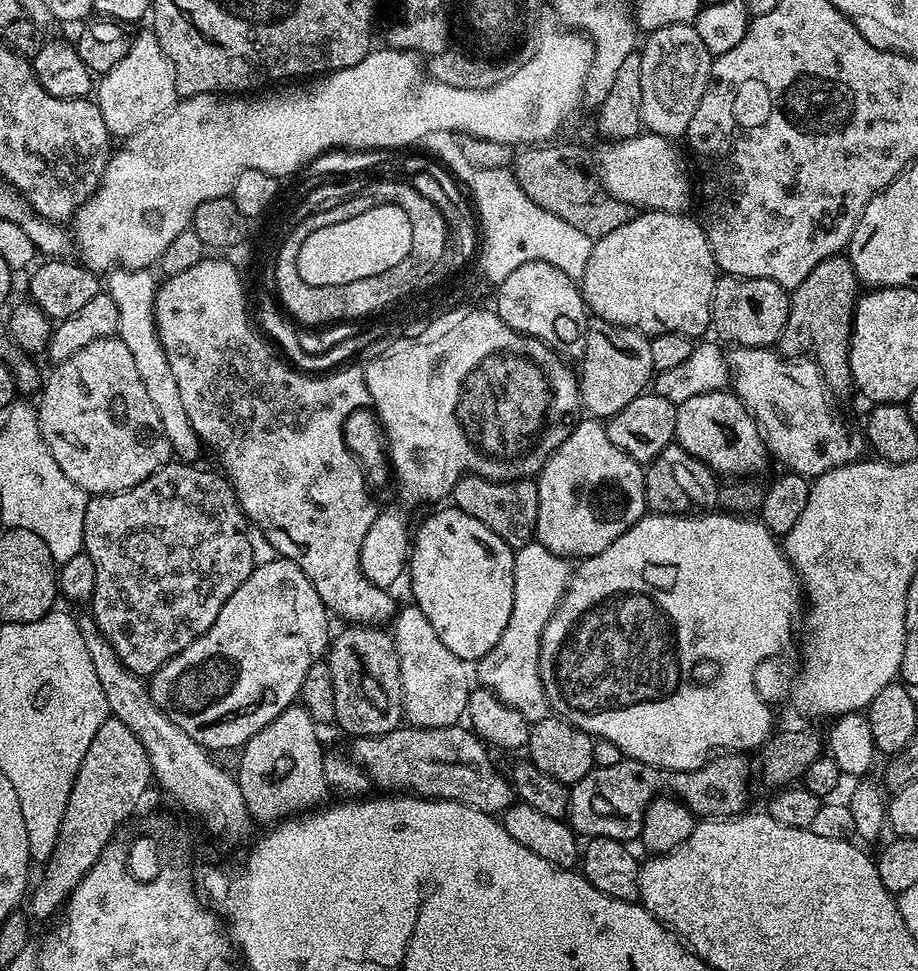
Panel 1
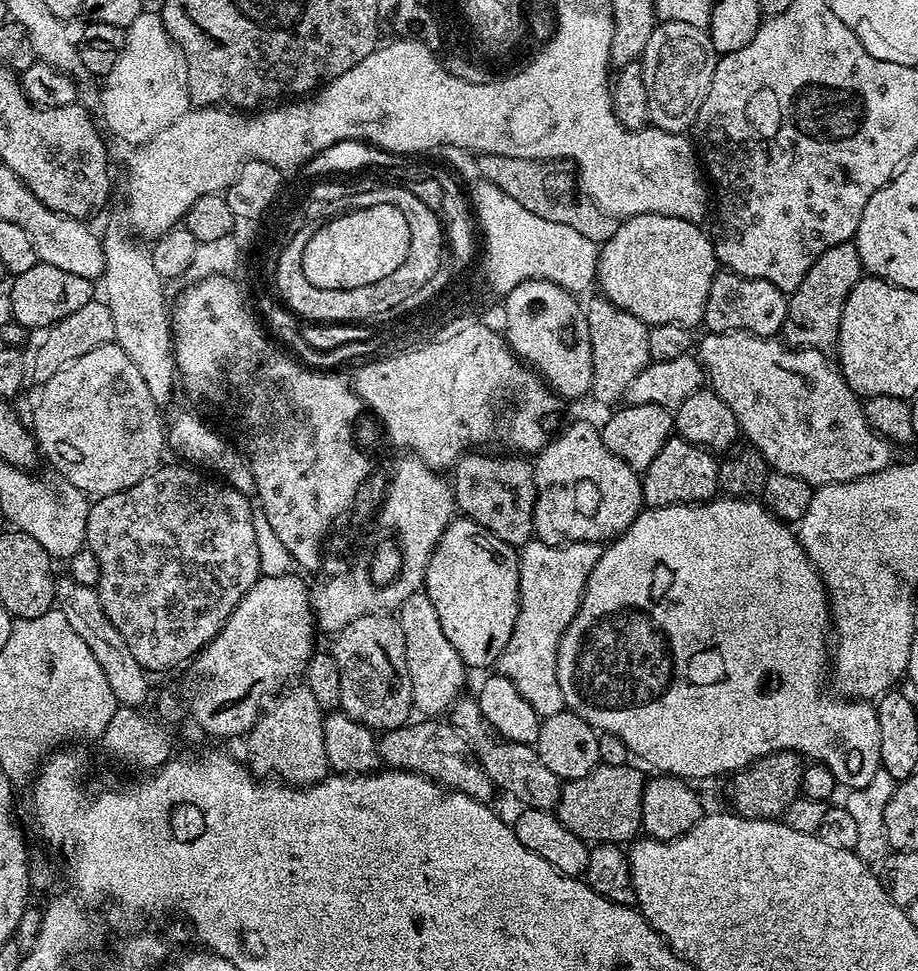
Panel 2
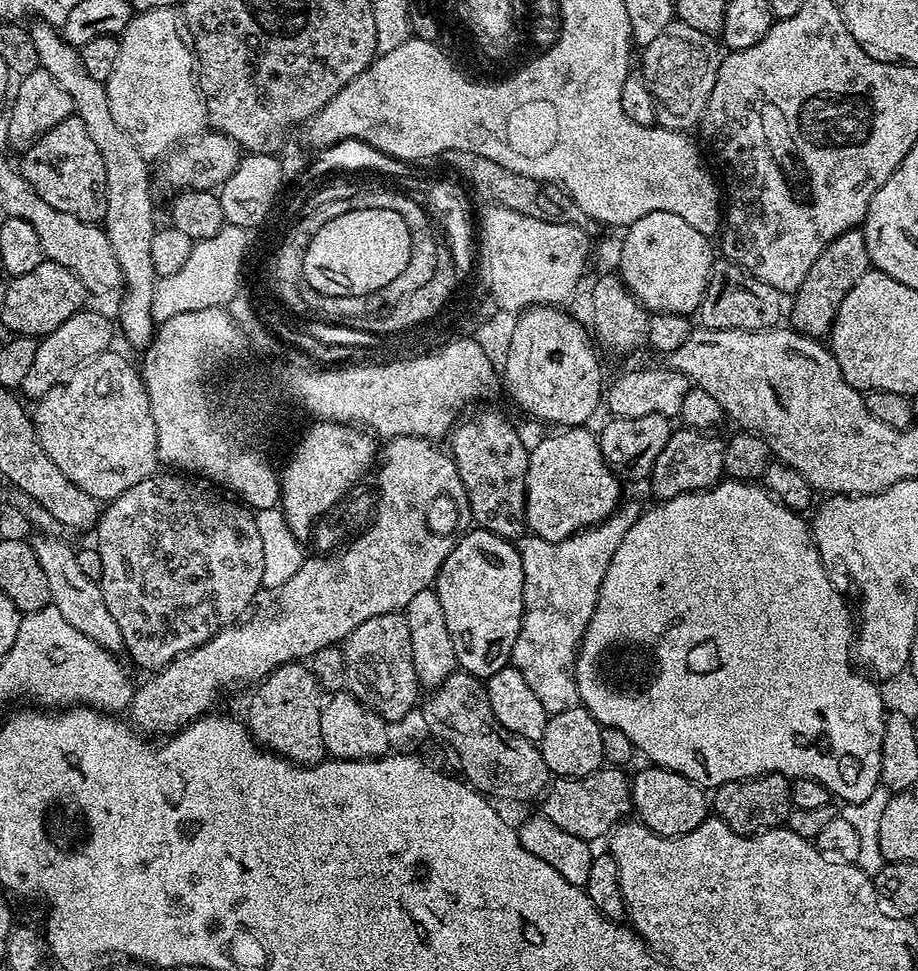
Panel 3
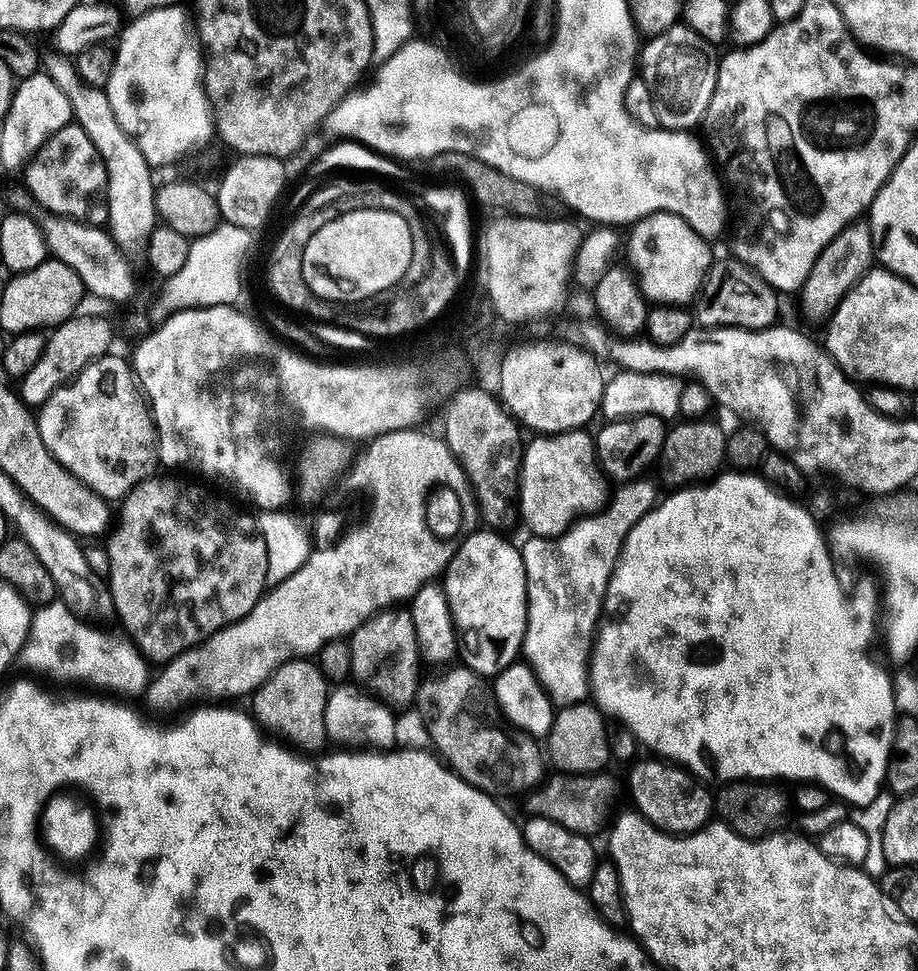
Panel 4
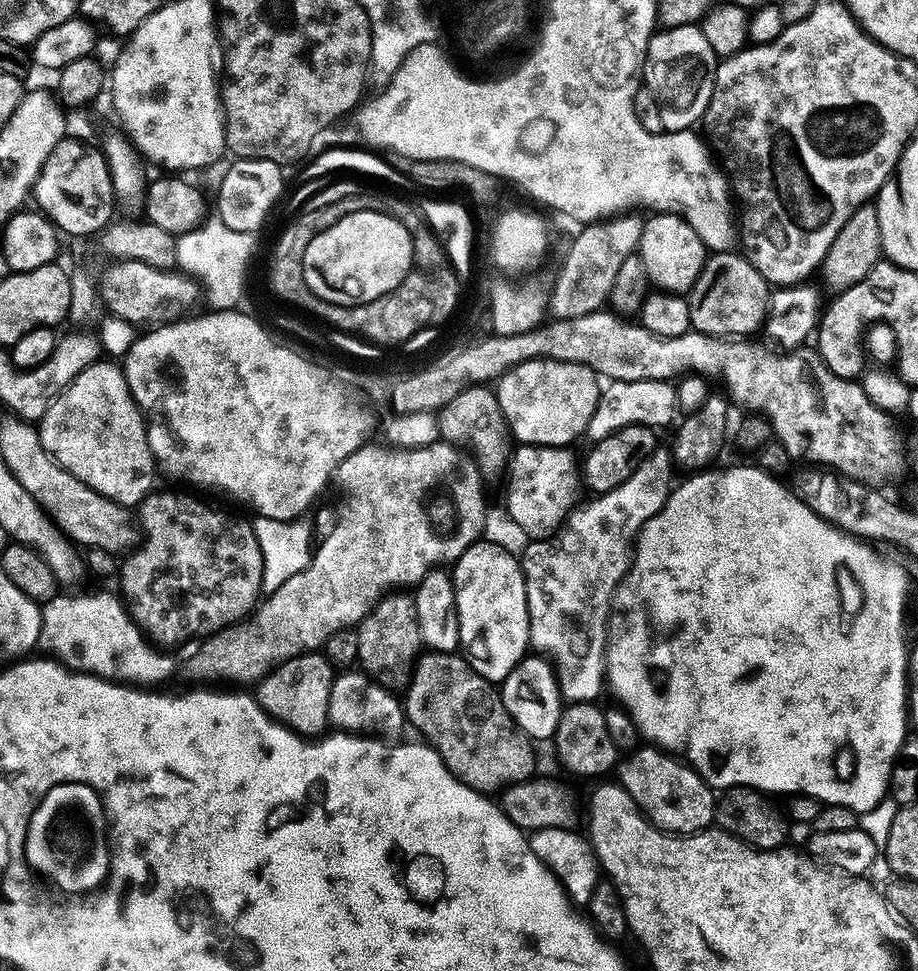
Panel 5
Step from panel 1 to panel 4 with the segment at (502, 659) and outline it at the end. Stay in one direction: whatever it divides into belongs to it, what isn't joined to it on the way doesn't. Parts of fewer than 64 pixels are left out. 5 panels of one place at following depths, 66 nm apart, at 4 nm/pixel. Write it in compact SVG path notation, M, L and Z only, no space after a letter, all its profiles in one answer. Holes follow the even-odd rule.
M637 478L619 485L616 493L599 511L580 517L571 528L555 538L532 536L522 544L524 569L526 570L526 590L528 591L528 621L524 631L522 656L536 671L536 676L544 683L553 705L578 704L590 696L590 665L596 633L602 623L604 595L616 564L620 561L620 551L624 549L630 530L658 503L656 484L649 478Z

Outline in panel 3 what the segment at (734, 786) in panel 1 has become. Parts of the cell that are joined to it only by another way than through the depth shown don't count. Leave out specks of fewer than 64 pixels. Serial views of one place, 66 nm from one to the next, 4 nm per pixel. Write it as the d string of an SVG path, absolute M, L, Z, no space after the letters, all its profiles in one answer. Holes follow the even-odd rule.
M605 766L599 768L594 774L589 776L573 776L571 778L556 778L549 783L543 797L542 815L550 822L554 822L554 826L559 826L562 830L566 830L566 834L574 834L578 838L589 842L597 842L609 835L615 829L616 825L625 819L627 812L633 811L632 807L632 786L629 777L619 768Z

